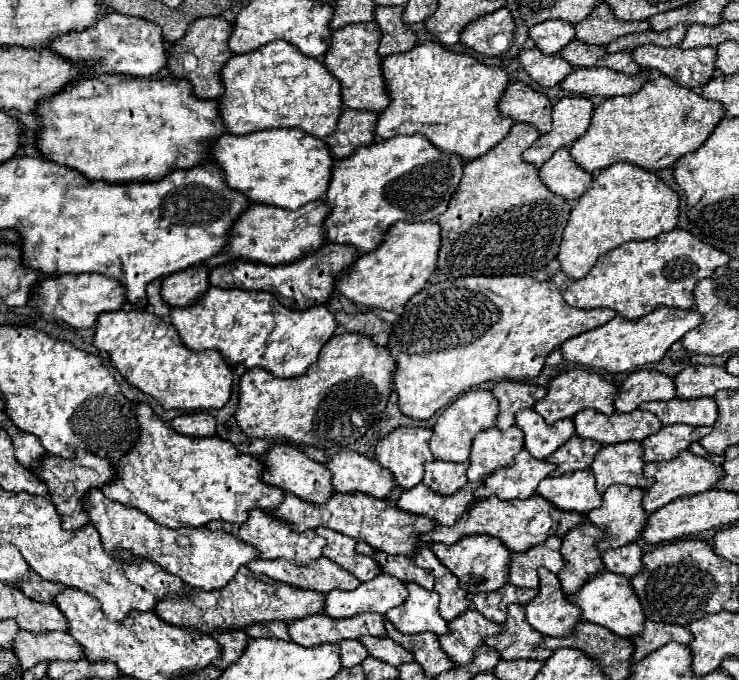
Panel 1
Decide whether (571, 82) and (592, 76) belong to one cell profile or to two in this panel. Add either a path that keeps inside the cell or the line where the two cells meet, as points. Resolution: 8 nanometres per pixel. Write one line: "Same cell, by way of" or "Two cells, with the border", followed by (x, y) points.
Same cell, by way of (575, 88)

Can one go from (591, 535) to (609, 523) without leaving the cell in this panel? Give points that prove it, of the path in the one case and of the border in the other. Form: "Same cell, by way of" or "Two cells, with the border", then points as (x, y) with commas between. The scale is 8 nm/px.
Two cells, with the border (589, 522), (592, 522), (594, 525), (596, 525), (596, 527), (600, 527), (600, 529), (604, 531), (604, 538), (596, 545), (598, 551), (601, 552)

